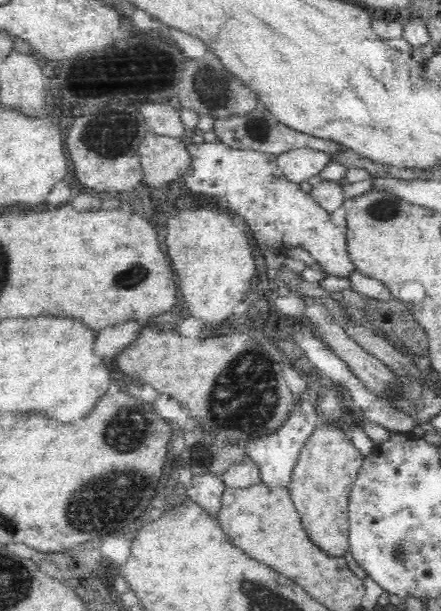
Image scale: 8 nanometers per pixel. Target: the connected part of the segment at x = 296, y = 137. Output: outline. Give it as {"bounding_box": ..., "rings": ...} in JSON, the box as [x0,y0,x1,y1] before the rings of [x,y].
{"bounding_box":[212,108,348,156],"rings":[[[254,108],[252,111],[244,113],[244,115],[215,118],[212,129],[217,134],[218,141],[225,143],[228,147],[238,150],[258,151],[264,154],[273,154],[274,156],[304,147],[326,152],[328,155],[348,150],[345,145],[340,145],[340,142],[336,143],[332,139],[322,139],[318,136],[308,135],[280,123],[268,108]]]}

